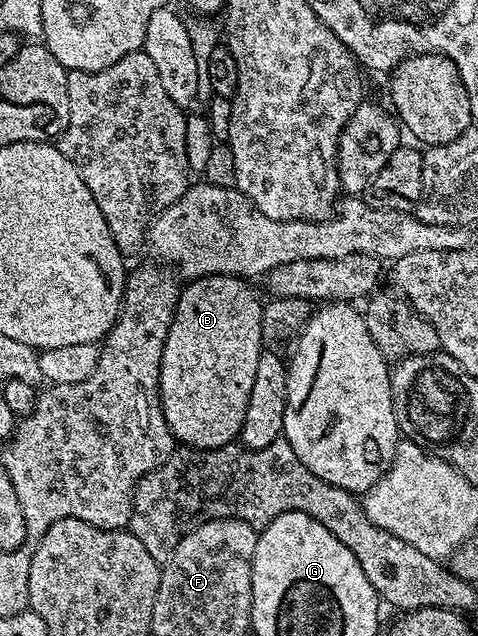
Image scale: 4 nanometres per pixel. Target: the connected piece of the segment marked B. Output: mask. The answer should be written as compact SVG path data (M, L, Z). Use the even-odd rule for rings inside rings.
M197 277L189 280L180 290L180 298L174 311L174 319L170 323L170 331L166 335L166 343L162 347L162 363L160 364L160 406L164 418L172 434L181 446L198 450L220 449L223 445L231 445L239 438L242 419L246 419L246 403L250 403L250 387L254 387L254 371L258 371L258 355L266 338L262 331L261 298L256 298L256 293L251 289L249 282L243 277Z

